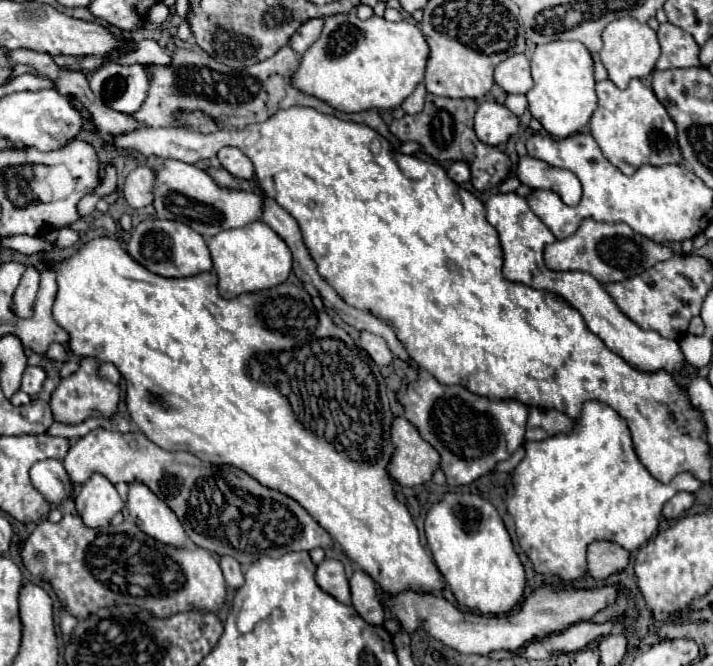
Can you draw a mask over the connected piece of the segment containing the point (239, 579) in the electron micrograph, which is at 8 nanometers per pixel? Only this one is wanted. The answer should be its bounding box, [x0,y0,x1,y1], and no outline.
[220,556,244,590]

